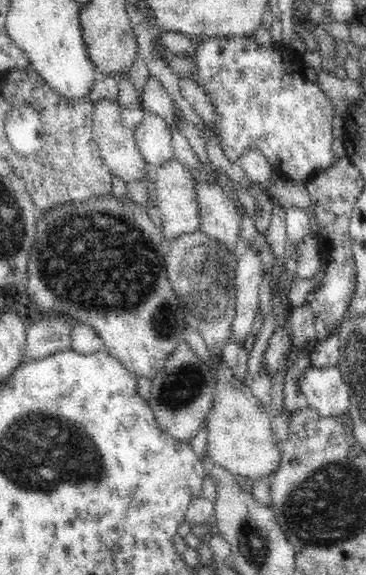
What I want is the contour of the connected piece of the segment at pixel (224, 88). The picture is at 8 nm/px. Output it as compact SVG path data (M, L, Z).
M254 37L210 38L195 42L194 55L198 60L198 80L196 82L208 93L216 106L219 116L220 146L224 155L234 163L248 148L258 148L268 158L275 174L290 177L297 182L308 183L311 178L326 173L338 161L334 152L334 128L336 106L332 98L318 86L316 81L308 81L305 76L306 64L296 51L285 44L273 44L262 49Z

